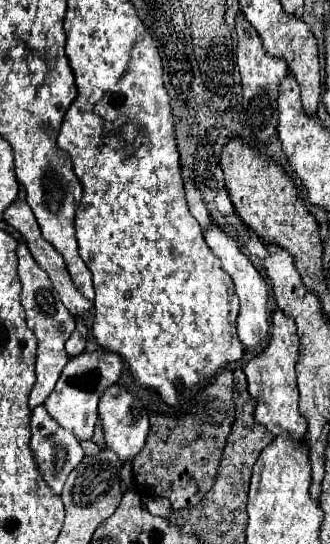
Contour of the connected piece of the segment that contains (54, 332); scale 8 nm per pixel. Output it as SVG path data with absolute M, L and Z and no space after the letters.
M24 241L18 243L16 257L18 257L18 275L20 275L20 283L22 283L20 301L22 301L22 307L26 309L26 323L34 331L34 335L38 339L38 353L36 353L36 377L38 379L36 379L36 385L34 385L34 389L30 393L30 401L28 401L30 409L34 409L36 405L42 405L48 399L48 395L52 393L52 389L54 389L54 385L56 385L56 381L60 377L60 371L68 363L64 343L72 335L72 331L76 327L76 319L62 305L56 289L50 283L48 273L44 273L42 267L38 267L38 263L30 255Z

